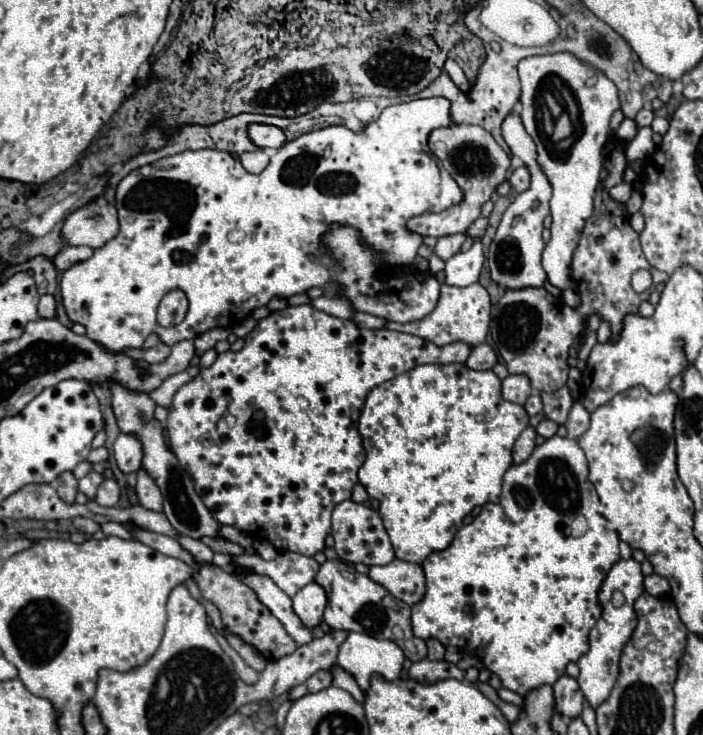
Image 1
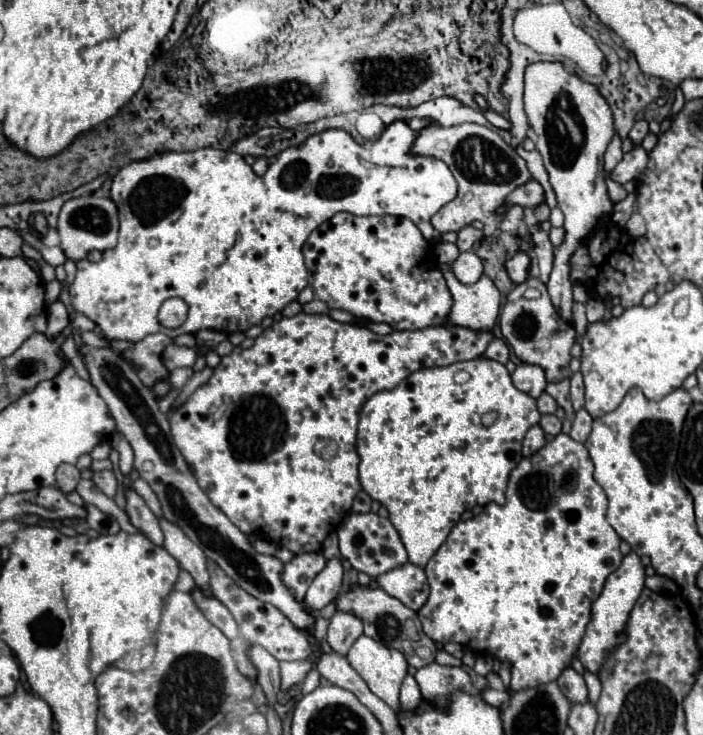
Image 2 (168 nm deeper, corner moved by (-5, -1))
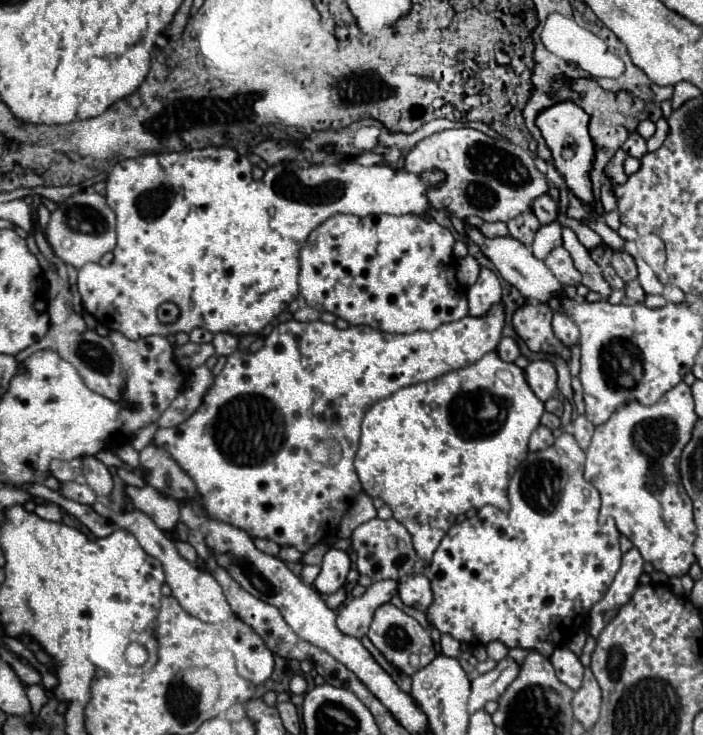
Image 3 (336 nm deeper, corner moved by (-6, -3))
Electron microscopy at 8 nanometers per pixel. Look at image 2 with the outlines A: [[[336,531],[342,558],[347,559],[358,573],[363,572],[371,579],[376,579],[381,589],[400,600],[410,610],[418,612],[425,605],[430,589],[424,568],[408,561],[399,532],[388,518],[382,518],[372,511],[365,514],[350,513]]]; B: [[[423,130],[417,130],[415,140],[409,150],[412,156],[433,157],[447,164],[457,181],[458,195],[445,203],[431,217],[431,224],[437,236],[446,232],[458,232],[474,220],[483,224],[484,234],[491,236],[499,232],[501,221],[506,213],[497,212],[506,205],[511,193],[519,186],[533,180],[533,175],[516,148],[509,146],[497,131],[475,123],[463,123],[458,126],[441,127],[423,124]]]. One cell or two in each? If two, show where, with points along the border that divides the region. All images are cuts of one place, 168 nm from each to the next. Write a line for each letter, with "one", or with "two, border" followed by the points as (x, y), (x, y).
A: two, border (407, 560), (403, 565), (381, 573), (375, 578)
B: one

